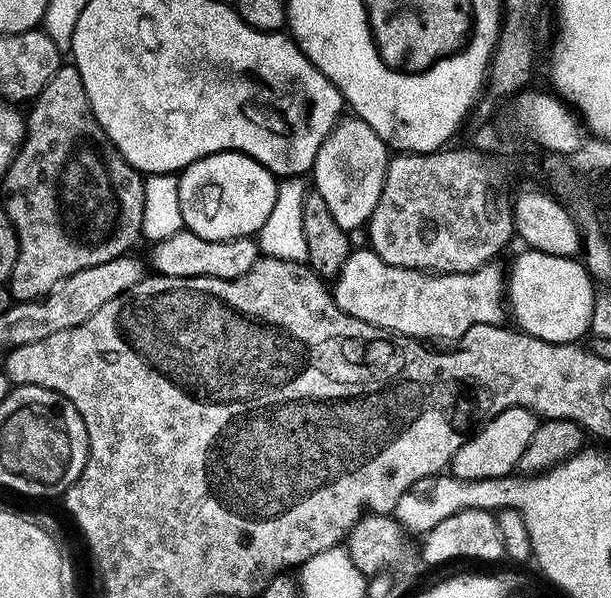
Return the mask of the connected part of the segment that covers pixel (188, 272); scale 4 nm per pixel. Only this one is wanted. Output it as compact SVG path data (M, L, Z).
M187 228L160 242L151 243L150 249L152 266L156 269L153 271L166 278L237 278L246 276L246 272L250 272L250 268L254 268L254 264L262 257L255 237L215 242L206 240Z

